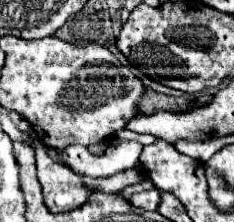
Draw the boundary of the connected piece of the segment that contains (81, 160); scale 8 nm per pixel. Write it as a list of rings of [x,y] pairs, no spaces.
[[[132,140],[132,142],[112,144],[112,146],[108,146],[106,154],[94,156],[88,152],[86,146],[72,144],[62,152],[62,158],[64,158],[64,164],[80,176],[110,178],[116,172],[122,172],[122,170],[136,166],[142,148],[144,146],[140,142]]]

